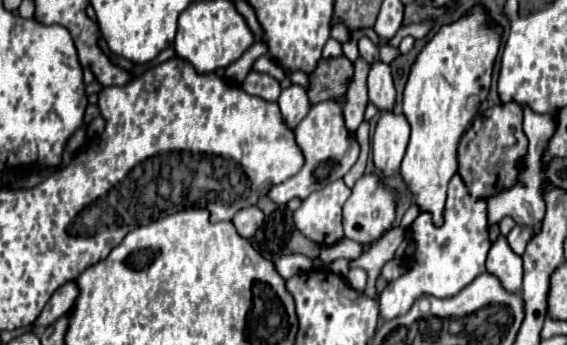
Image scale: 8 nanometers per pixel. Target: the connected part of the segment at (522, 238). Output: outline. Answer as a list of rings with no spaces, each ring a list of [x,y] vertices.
[[[515,226],[509,234],[507,234],[507,240],[509,240],[509,246],[513,248],[515,254],[523,254],[525,252],[525,246],[529,244],[529,238],[535,236],[535,230],[529,230],[529,226]]]

